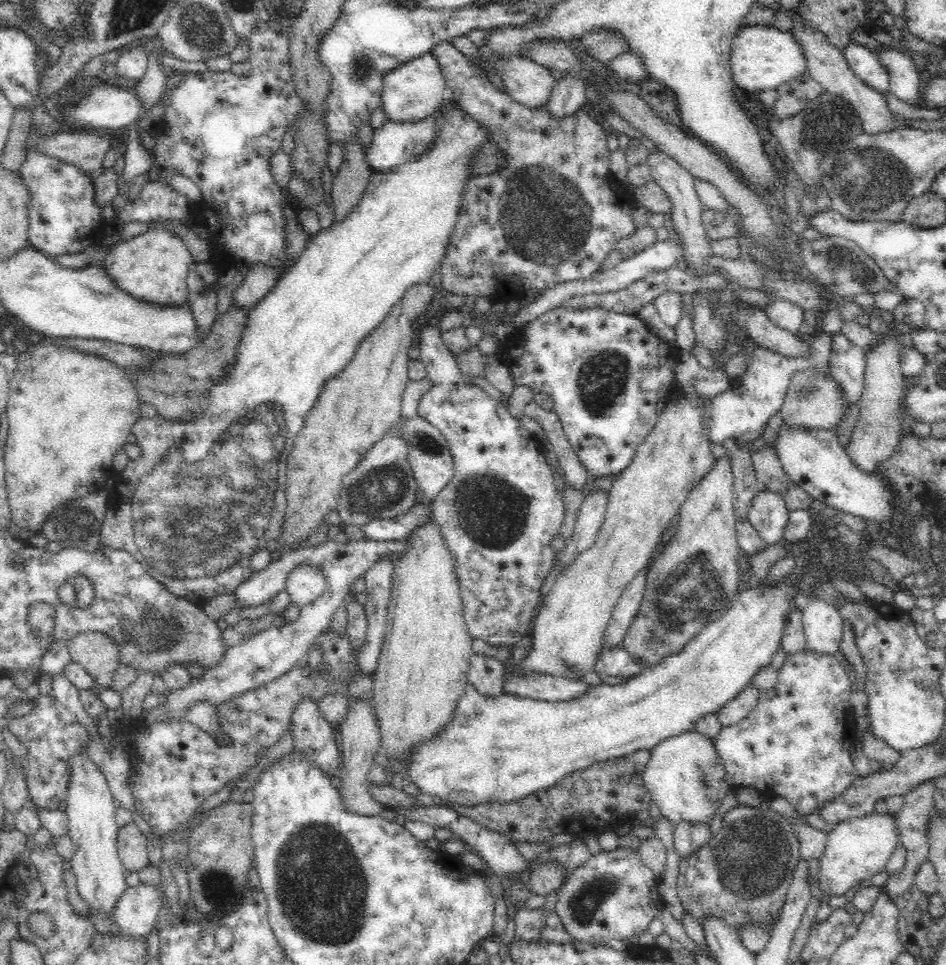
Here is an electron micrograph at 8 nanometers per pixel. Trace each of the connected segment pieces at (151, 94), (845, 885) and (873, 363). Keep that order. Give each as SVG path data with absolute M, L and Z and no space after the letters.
M152 49L149 54L145 75L136 83L134 93L141 104L141 114L146 114L158 98L164 86L164 68L158 64L158 51Z
M877 813L852 817L840 822L827 833L824 856L820 861L820 882L816 882L822 896L850 896L851 888L884 870L899 843L897 816Z
M893 317L886 324L891 331L878 340L875 348L866 353L860 417L855 422L848 444L845 445L848 456L855 462L856 467L864 473L873 475L878 475L876 464L886 462L892 456L894 448L900 442L902 431L898 408L900 408L901 388L904 387L905 378L901 368L901 352L904 347L897 340L897 336L902 334L895 331L895 323L898 322Z

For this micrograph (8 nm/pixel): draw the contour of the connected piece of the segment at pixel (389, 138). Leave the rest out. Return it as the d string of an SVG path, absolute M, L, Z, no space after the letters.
M441 106L436 112L432 112L430 116L417 123L394 123L388 119L382 128L374 132L372 144L366 155L366 162L373 168L374 172L386 173L406 160L416 160L418 156L424 155L424 152L432 147L433 141L437 138L436 128L439 124L440 111L443 111Z

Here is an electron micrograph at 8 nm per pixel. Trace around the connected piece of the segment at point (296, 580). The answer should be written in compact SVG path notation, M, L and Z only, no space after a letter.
M302 563L292 569L285 580L285 592L289 594L290 602L300 609L320 598L325 586L325 576L322 571L308 563Z

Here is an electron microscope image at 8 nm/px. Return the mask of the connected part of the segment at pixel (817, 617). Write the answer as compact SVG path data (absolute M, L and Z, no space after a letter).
M809 599L805 602L801 620L806 648L820 654L838 652L843 624L838 609L824 600Z

